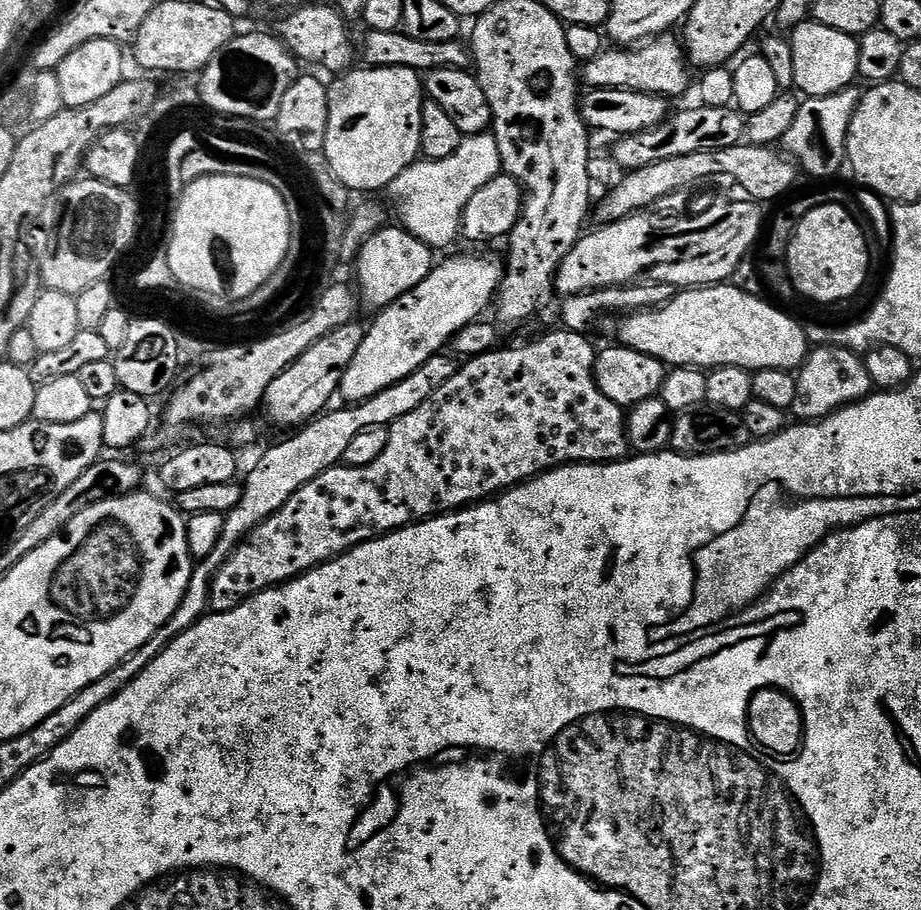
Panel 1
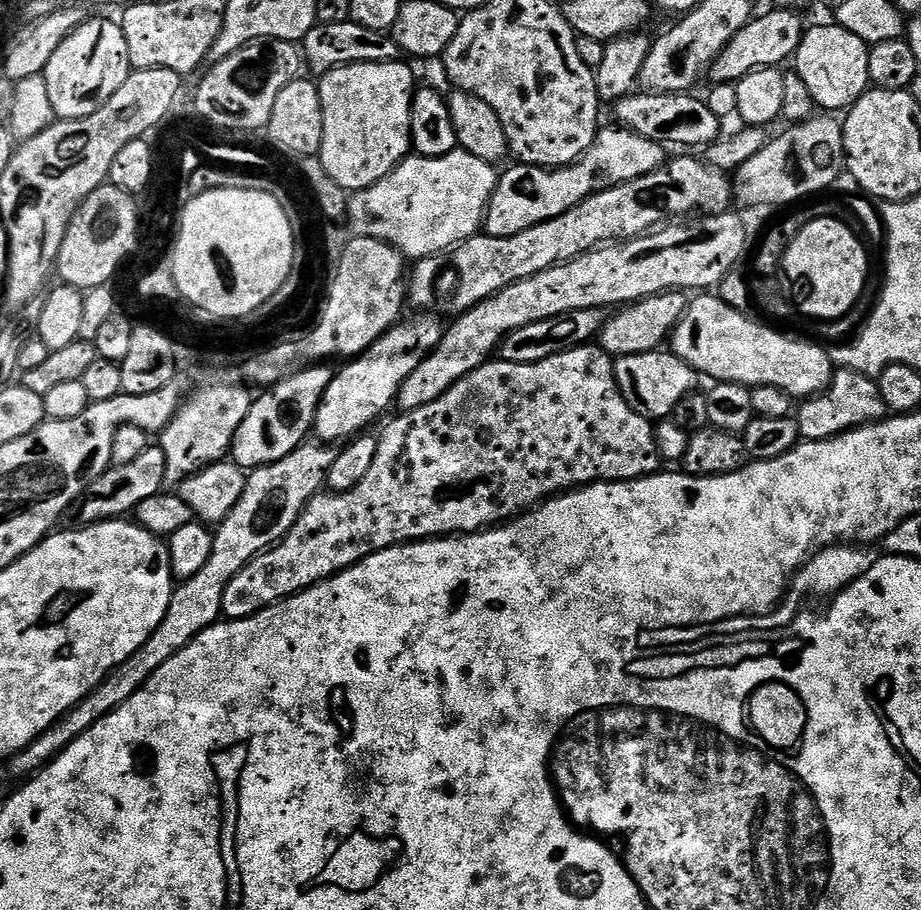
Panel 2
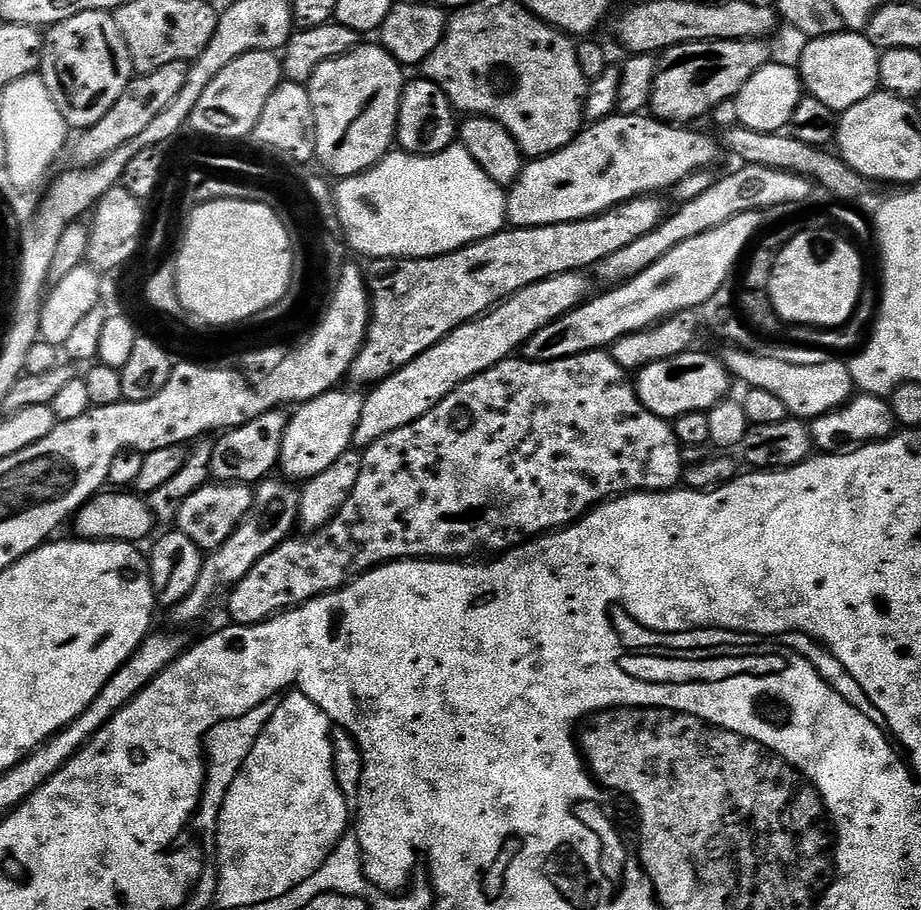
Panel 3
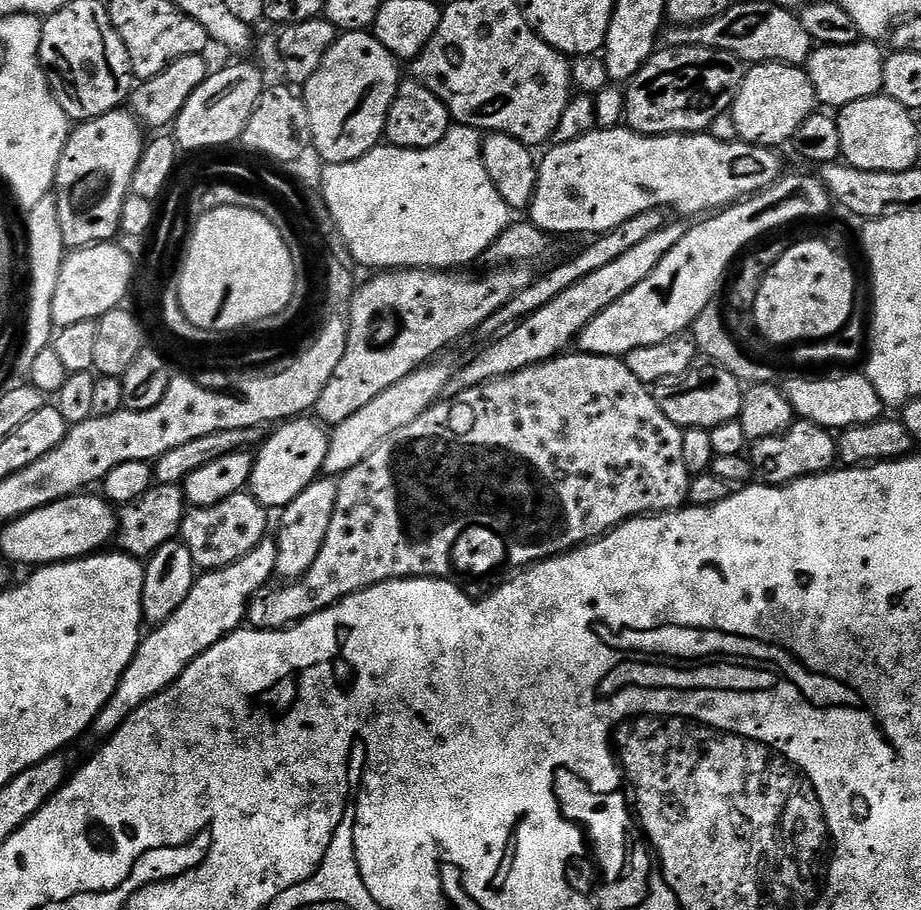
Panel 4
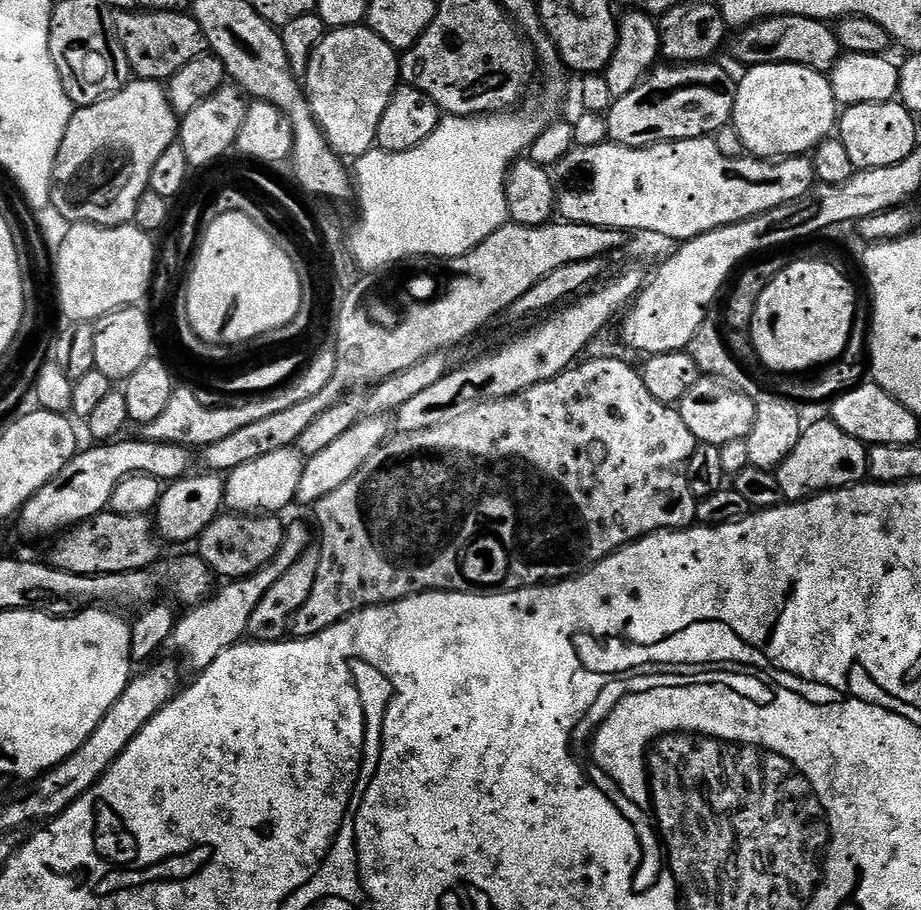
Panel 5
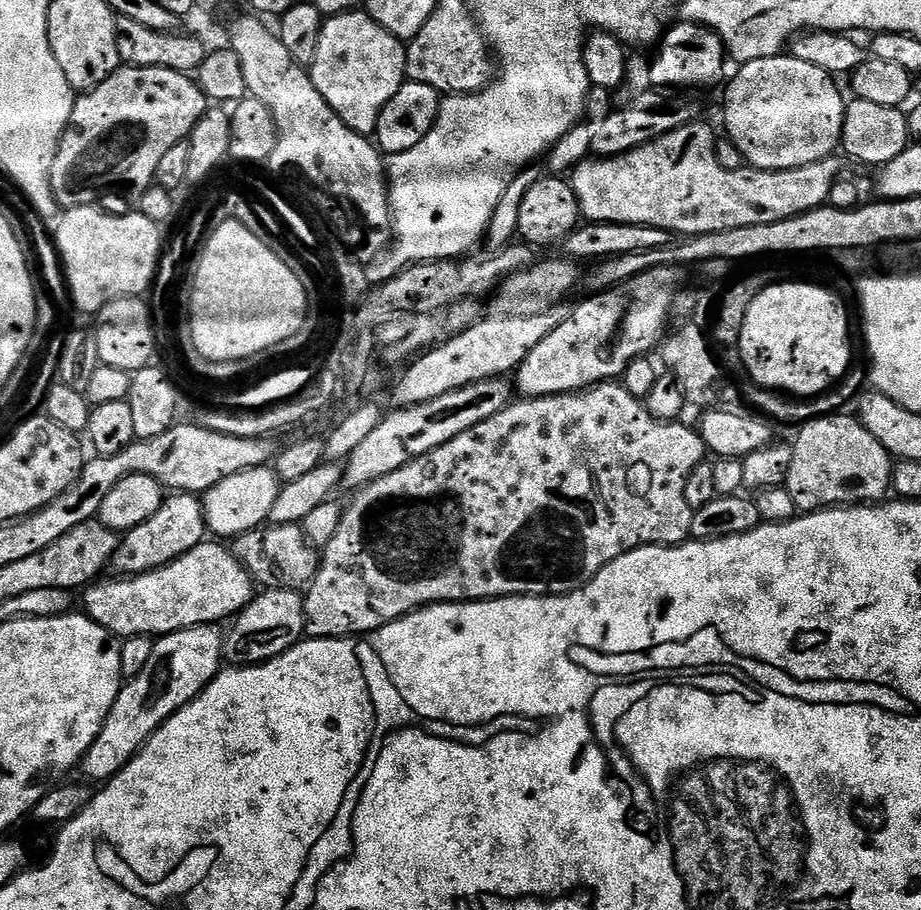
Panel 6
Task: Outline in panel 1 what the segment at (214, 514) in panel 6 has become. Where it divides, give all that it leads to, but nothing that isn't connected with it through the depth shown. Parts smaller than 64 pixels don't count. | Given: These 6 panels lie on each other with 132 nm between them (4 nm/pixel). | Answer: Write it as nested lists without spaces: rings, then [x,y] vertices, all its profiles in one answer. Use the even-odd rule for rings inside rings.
[[[452,256],[441,264],[439,261],[432,273],[418,282],[418,286],[414,286],[414,290],[402,294],[402,298],[398,298],[377,315],[380,317],[372,325],[367,325],[362,346],[358,346],[358,354],[354,354],[354,362],[350,362],[340,383],[339,399],[353,405],[374,398],[374,394],[414,374],[414,370],[418,370],[422,362],[441,355],[456,337],[458,330],[462,330],[467,324],[477,323],[487,308],[489,311],[490,305],[497,299],[500,284],[504,281],[504,265],[505,261],[496,256]]]

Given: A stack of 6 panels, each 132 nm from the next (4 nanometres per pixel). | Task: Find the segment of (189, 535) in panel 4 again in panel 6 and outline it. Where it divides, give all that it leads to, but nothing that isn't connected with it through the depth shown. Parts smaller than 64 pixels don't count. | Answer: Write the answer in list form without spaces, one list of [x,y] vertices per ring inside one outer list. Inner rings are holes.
[[[274,524],[261,526],[231,541],[232,557],[244,567],[257,585],[269,588],[307,589],[320,568],[317,549],[309,544],[304,529],[299,524]]]

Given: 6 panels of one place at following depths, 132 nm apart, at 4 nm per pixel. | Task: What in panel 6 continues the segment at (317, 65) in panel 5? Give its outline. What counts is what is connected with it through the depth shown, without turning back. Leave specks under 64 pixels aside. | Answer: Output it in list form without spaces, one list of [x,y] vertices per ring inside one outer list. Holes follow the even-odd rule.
[[[353,10],[325,19],[310,75],[318,94],[326,98],[346,127],[360,136],[371,137],[376,130],[378,114],[382,114],[382,106],[386,106],[406,82],[405,66],[405,45],[382,30],[367,12]]]

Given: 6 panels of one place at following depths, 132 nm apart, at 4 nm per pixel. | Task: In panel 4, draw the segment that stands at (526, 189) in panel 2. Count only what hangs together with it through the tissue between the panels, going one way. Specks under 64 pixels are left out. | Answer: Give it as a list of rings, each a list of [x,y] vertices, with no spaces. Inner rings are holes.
[[[621,126],[619,128],[601,128],[594,132],[588,132],[574,142],[556,144],[549,147],[548,150],[549,152],[545,156],[542,156],[538,164],[540,173],[538,174],[538,182],[534,190],[534,198],[532,199],[532,207],[530,209],[530,215],[532,216],[530,216],[530,220],[531,223],[544,232],[549,234],[557,232],[560,236],[568,236],[571,232],[592,232],[591,234],[609,232],[610,230],[614,230],[614,226],[622,226],[622,222],[626,222],[638,214],[646,214],[646,210],[654,210],[655,208],[663,208],[665,210],[673,208],[680,215],[677,217],[680,218],[688,218],[684,216],[696,216],[692,218],[700,218],[705,214],[715,214],[733,204],[740,203],[741,200],[747,200],[749,196],[755,196],[756,193],[766,190],[769,186],[775,184],[782,175],[780,160],[772,153],[775,151],[771,147],[743,142],[718,142],[718,138],[714,138],[710,134],[643,136],[641,132],[633,132],[631,128]]]

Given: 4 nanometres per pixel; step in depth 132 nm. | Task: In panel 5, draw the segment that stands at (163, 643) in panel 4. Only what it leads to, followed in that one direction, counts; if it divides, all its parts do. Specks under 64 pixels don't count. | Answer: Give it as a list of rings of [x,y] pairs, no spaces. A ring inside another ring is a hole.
[[[296,520],[293,524],[289,523],[284,529],[282,546],[278,554],[274,554],[274,558],[266,562],[266,566],[262,566],[254,574],[243,576],[241,580],[227,581],[223,585],[225,588],[217,587],[207,600],[189,607],[185,611],[188,613],[177,619],[172,631],[170,648],[184,659],[185,666],[192,671],[192,674],[203,672],[214,662],[214,658],[218,658],[218,654],[233,648],[235,644],[245,639],[250,614],[254,614],[254,606],[258,606],[258,602],[266,598],[266,590],[270,590],[270,586],[274,586],[274,582],[278,582],[278,578],[282,578],[282,574],[286,574],[286,570],[290,570],[294,562],[298,562],[298,558],[308,549],[313,540],[313,533],[312,536],[308,533],[308,528],[302,521]]]

